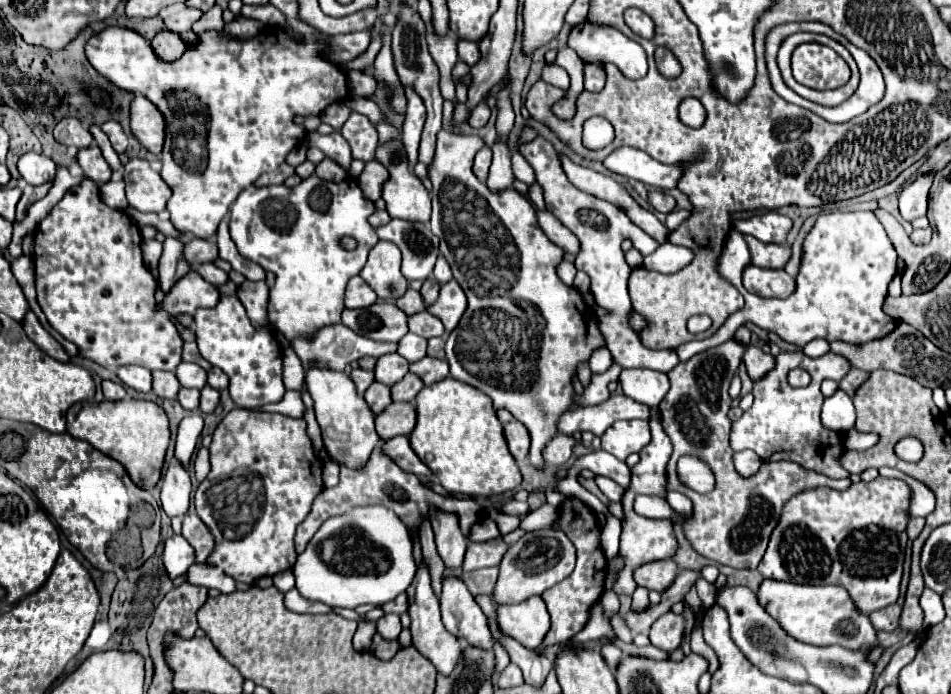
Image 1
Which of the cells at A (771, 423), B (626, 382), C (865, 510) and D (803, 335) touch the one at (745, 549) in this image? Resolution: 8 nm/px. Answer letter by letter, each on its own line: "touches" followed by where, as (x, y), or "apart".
A: touches (806, 469)
B: touches (667, 391)
C: touches (783, 510)
D: touches (706, 350)

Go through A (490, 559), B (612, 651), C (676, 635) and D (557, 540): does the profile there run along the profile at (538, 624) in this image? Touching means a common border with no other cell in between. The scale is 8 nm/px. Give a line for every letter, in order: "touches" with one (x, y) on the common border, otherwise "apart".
A: apart
B: apart
C: apart
D: touches (518, 602)

